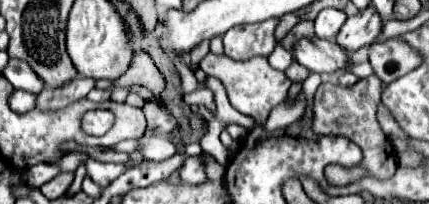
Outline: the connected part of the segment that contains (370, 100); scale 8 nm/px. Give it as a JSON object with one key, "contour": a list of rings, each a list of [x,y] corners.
{"contour":[[[371,74],[357,84],[343,88],[335,84],[321,84],[313,98],[313,130],[319,134],[341,134],[353,140],[363,150],[361,170],[379,180],[391,178],[397,168],[397,156],[391,140],[385,136],[377,122],[377,104],[381,102],[383,82]]]}

